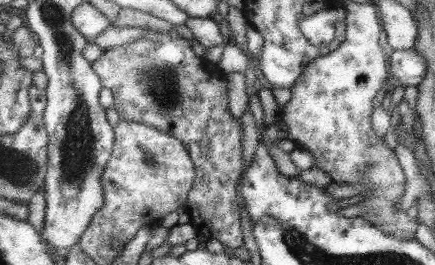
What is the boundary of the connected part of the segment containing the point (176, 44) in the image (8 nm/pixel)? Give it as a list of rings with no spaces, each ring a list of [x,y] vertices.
[[[144,28],[144,34],[133,43],[104,50],[99,60],[92,63],[92,68],[100,76],[103,87],[110,89],[114,95],[114,109],[122,120],[155,126],[161,131],[179,138],[192,156],[196,166],[196,183],[184,203],[189,214],[190,224],[198,235],[206,240],[217,239],[223,245],[243,249],[243,233],[237,209],[237,179],[243,169],[241,161],[241,131],[239,121],[229,113],[227,99],[227,79],[222,67],[207,63],[207,59],[191,51],[190,41],[181,39],[175,30],[155,32]]]

